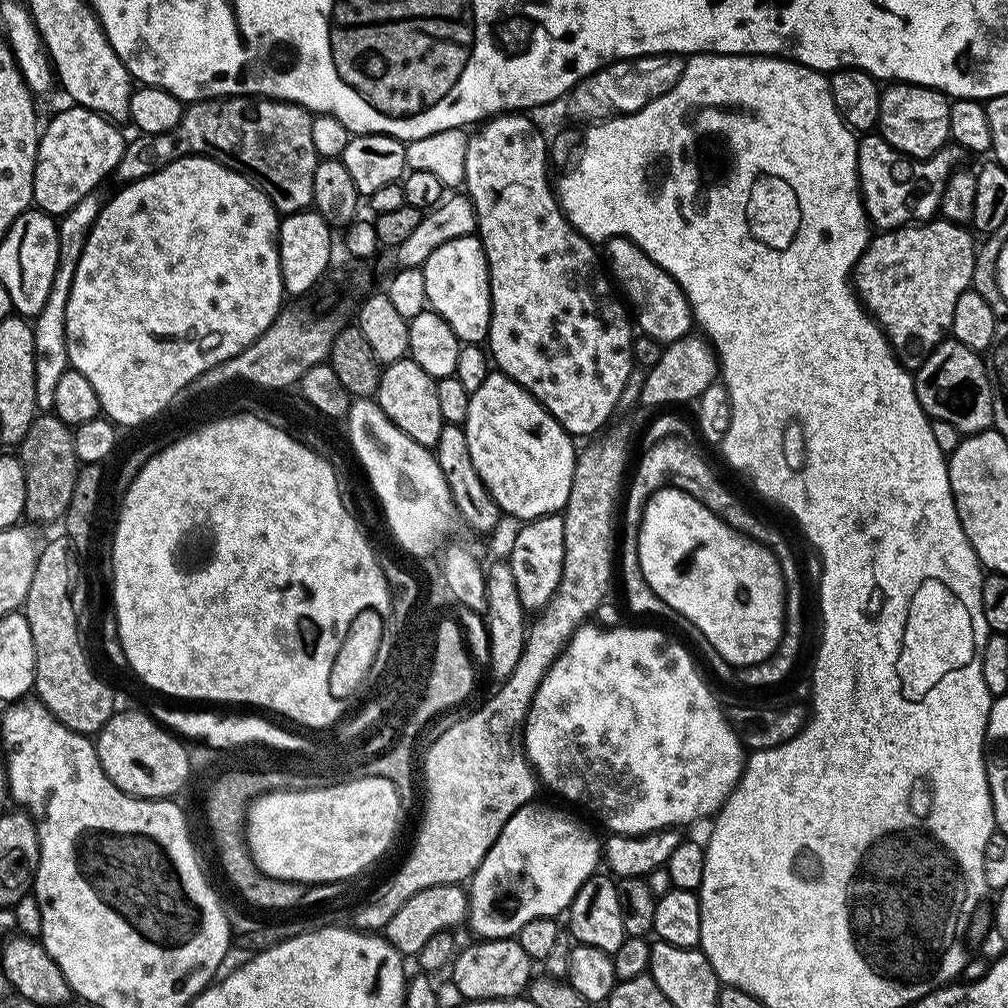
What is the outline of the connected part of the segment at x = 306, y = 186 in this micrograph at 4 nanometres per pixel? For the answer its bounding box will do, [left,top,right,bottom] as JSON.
[114,96,318,213]

